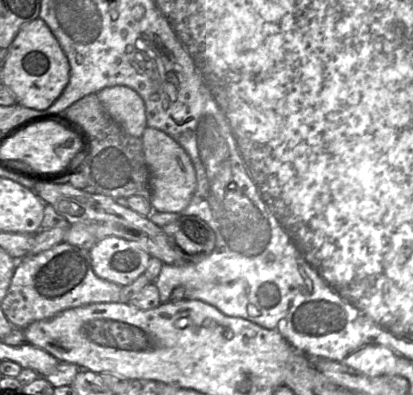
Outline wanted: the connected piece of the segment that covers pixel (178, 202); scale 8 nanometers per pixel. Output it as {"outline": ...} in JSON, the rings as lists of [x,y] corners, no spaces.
{"outline":[[[146,127],[140,139],[149,169],[153,210],[182,211],[189,205],[196,190],[196,174],[189,155],[172,137],[156,128]]]}

